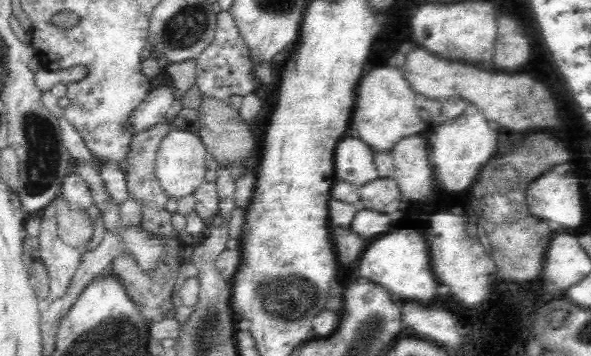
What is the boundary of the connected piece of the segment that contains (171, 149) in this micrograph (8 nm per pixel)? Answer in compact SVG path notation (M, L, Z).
M171 127L158 146L154 174L165 194L169 198L179 200L194 193L205 183L205 173L209 168L208 159L206 146L198 134Z

